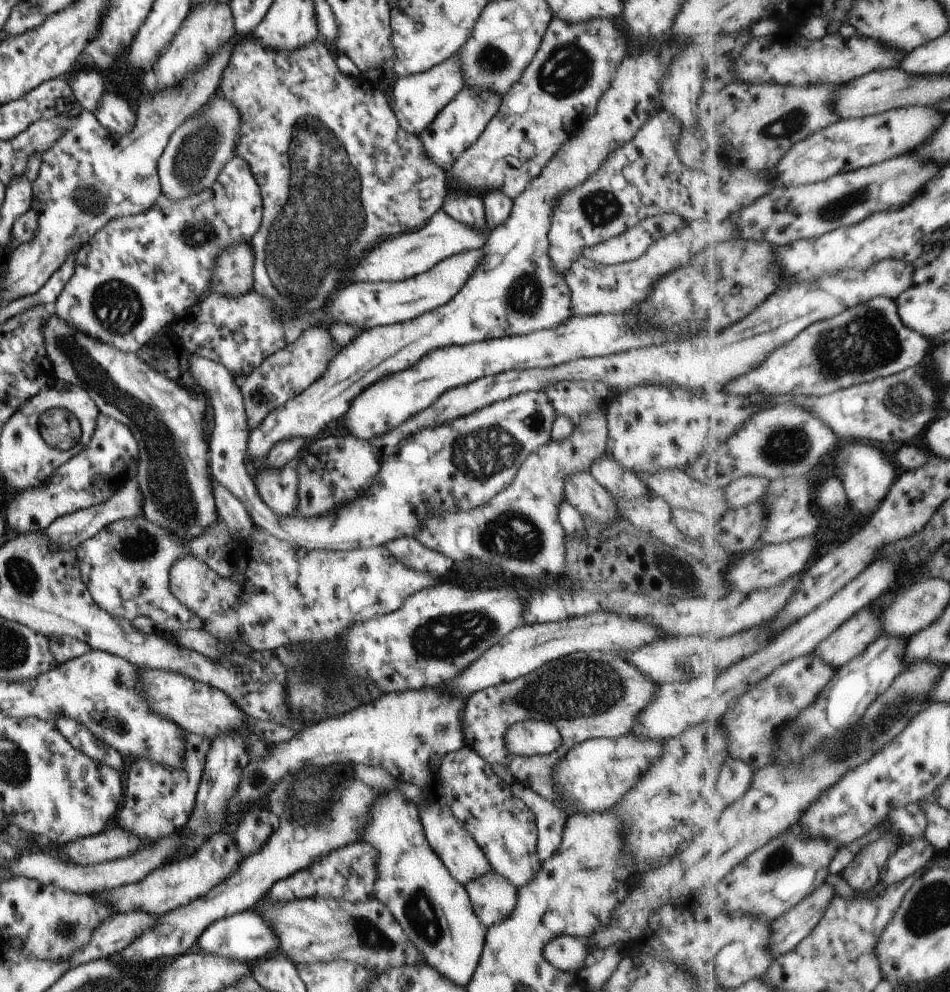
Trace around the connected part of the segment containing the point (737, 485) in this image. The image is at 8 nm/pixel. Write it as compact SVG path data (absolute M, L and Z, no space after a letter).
M743 475L743 478L735 479L735 482L730 482L724 487L727 508L735 510L762 500L770 484L771 481L768 478L753 475Z

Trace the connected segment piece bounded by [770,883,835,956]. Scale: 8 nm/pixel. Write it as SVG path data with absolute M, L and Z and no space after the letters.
M824 883L805 901L790 908L774 922L774 937L771 946L774 954L781 956L795 950L795 947L807 938L825 916L826 908L835 897L831 885Z

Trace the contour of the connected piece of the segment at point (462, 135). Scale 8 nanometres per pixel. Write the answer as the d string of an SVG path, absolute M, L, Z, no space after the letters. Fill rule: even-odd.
M463 87L436 114L427 128L418 132L424 153L439 167L447 172L456 158L470 147L493 118L500 105L500 96L489 89L472 89Z

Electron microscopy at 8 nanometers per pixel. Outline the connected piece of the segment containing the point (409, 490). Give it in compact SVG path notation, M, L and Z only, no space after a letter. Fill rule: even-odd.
M191 355L188 358L188 371L196 388L209 401L213 412L214 427L206 440L212 480L225 487L241 501L255 527L263 529L277 540L288 542L297 549L348 551L384 546L393 539L415 535L420 530L422 519L426 515L436 513L441 515L448 511L466 511L483 506L500 490L509 486L519 465L531 453L549 442L552 422L557 415L543 391L523 391L492 402L481 410L460 416L438 427L420 430L401 441L397 452L381 460L379 470L365 493L350 503L336 507L335 511L325 516L300 519L291 515L275 514L256 492L250 468L246 463L248 424L242 396L233 374L229 373L219 361L199 355Z

